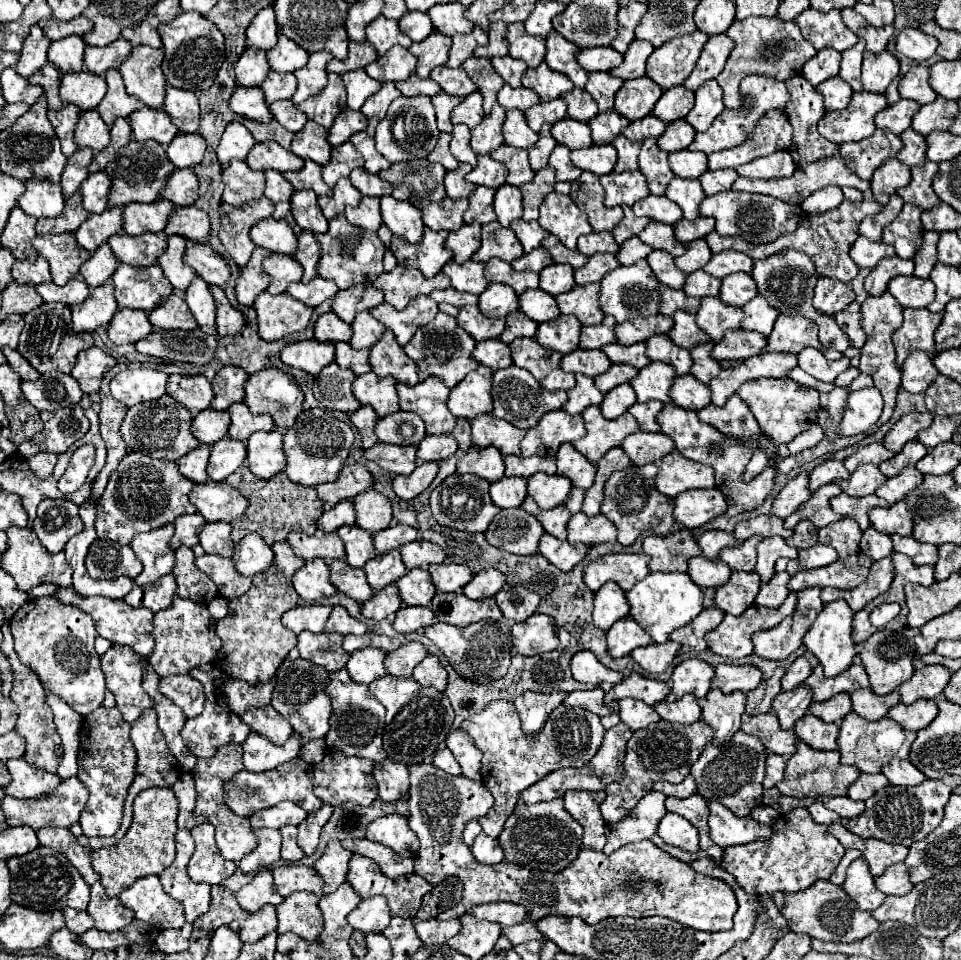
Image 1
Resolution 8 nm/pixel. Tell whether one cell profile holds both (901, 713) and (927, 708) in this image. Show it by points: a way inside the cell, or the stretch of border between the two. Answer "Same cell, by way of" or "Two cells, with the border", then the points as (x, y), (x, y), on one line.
Same cell, by way of (914, 712)

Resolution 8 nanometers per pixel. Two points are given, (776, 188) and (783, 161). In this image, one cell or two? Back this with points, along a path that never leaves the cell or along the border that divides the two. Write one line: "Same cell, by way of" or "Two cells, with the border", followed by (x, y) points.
Two cells, with the border (739, 176), (766, 180), (790, 178), (790, 176), (794, 174), (797, 168)

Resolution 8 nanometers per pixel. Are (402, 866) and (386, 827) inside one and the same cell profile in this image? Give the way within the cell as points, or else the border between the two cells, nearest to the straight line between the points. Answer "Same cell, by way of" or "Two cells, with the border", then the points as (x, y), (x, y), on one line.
Two cells, with the border (365, 837), (368, 840), (373, 840), (388, 846), (388, 848), (392, 848), (400, 856), (413, 859)

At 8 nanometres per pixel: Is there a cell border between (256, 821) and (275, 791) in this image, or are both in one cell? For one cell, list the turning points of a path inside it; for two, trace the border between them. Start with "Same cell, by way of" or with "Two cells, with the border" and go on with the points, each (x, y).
Two cells, with the border (250, 817), (260, 810), (272, 808), (272, 806), (277, 806), (285, 801), (297, 804), (307, 813)

